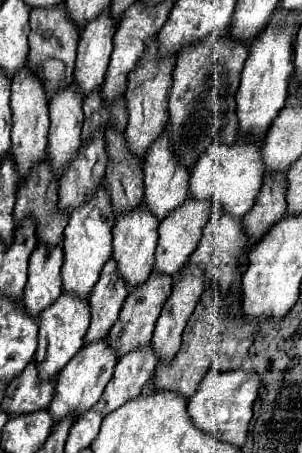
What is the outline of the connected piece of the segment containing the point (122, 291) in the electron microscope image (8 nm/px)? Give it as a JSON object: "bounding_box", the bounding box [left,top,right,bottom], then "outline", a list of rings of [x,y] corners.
{"bounding_box":[84,259,128,345],"outline":[[[110,259],[102,267],[100,281],[96,283],[90,295],[90,327],[86,331],[84,345],[94,343],[108,335],[108,331],[114,327],[120,315],[120,307],[124,305],[126,297],[128,291],[120,281],[120,275],[116,271],[116,261]]]}

